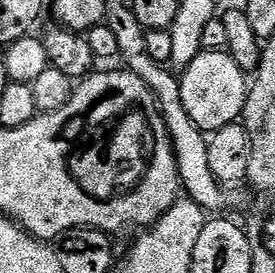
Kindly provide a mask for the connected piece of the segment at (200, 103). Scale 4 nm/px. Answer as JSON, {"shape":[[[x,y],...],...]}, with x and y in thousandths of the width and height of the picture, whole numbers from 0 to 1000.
{"shape":[[[731,187],[665,256],[651,297],[662,388],[676,396],[691,447],[705,447],[705,462],[720,462],[731,484],[789,484],[807,462],[862,451],[884,429],[909,293],[891,253],[873,249],[825,187]]]}

